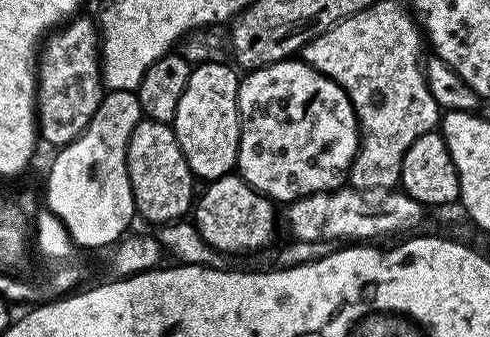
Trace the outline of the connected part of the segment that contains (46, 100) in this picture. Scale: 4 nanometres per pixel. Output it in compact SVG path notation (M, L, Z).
M75 17L46 36L38 68L38 134L59 149L84 133L104 96L100 31L90 19Z

